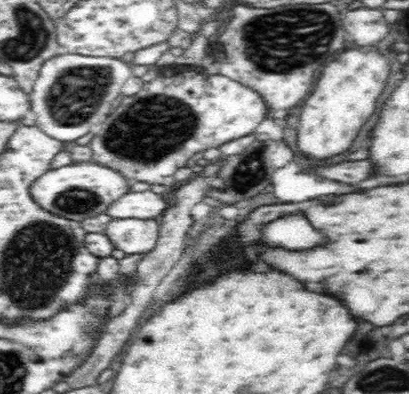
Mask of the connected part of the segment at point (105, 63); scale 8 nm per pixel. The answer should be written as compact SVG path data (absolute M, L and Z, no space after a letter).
M170 40L162 41L162 43L156 43L156 45L147 47L134 52L134 60L132 63L124 61L121 57L116 58L105 58L105 57L94 57L94 56L81 56L73 53L59 53L43 64L43 67L38 69L38 75L33 83L34 89L29 95L29 102L31 110L36 114L34 125L38 126L46 135L57 139L58 141L74 141L78 137L84 135L84 131L88 129L82 129L80 125L82 123L88 123L86 119L92 117L102 105L104 105L104 99L110 95L110 91L114 91L114 87L123 87L123 83L126 82L132 75L133 66L156 65L160 57L165 51L169 51L171 48Z

